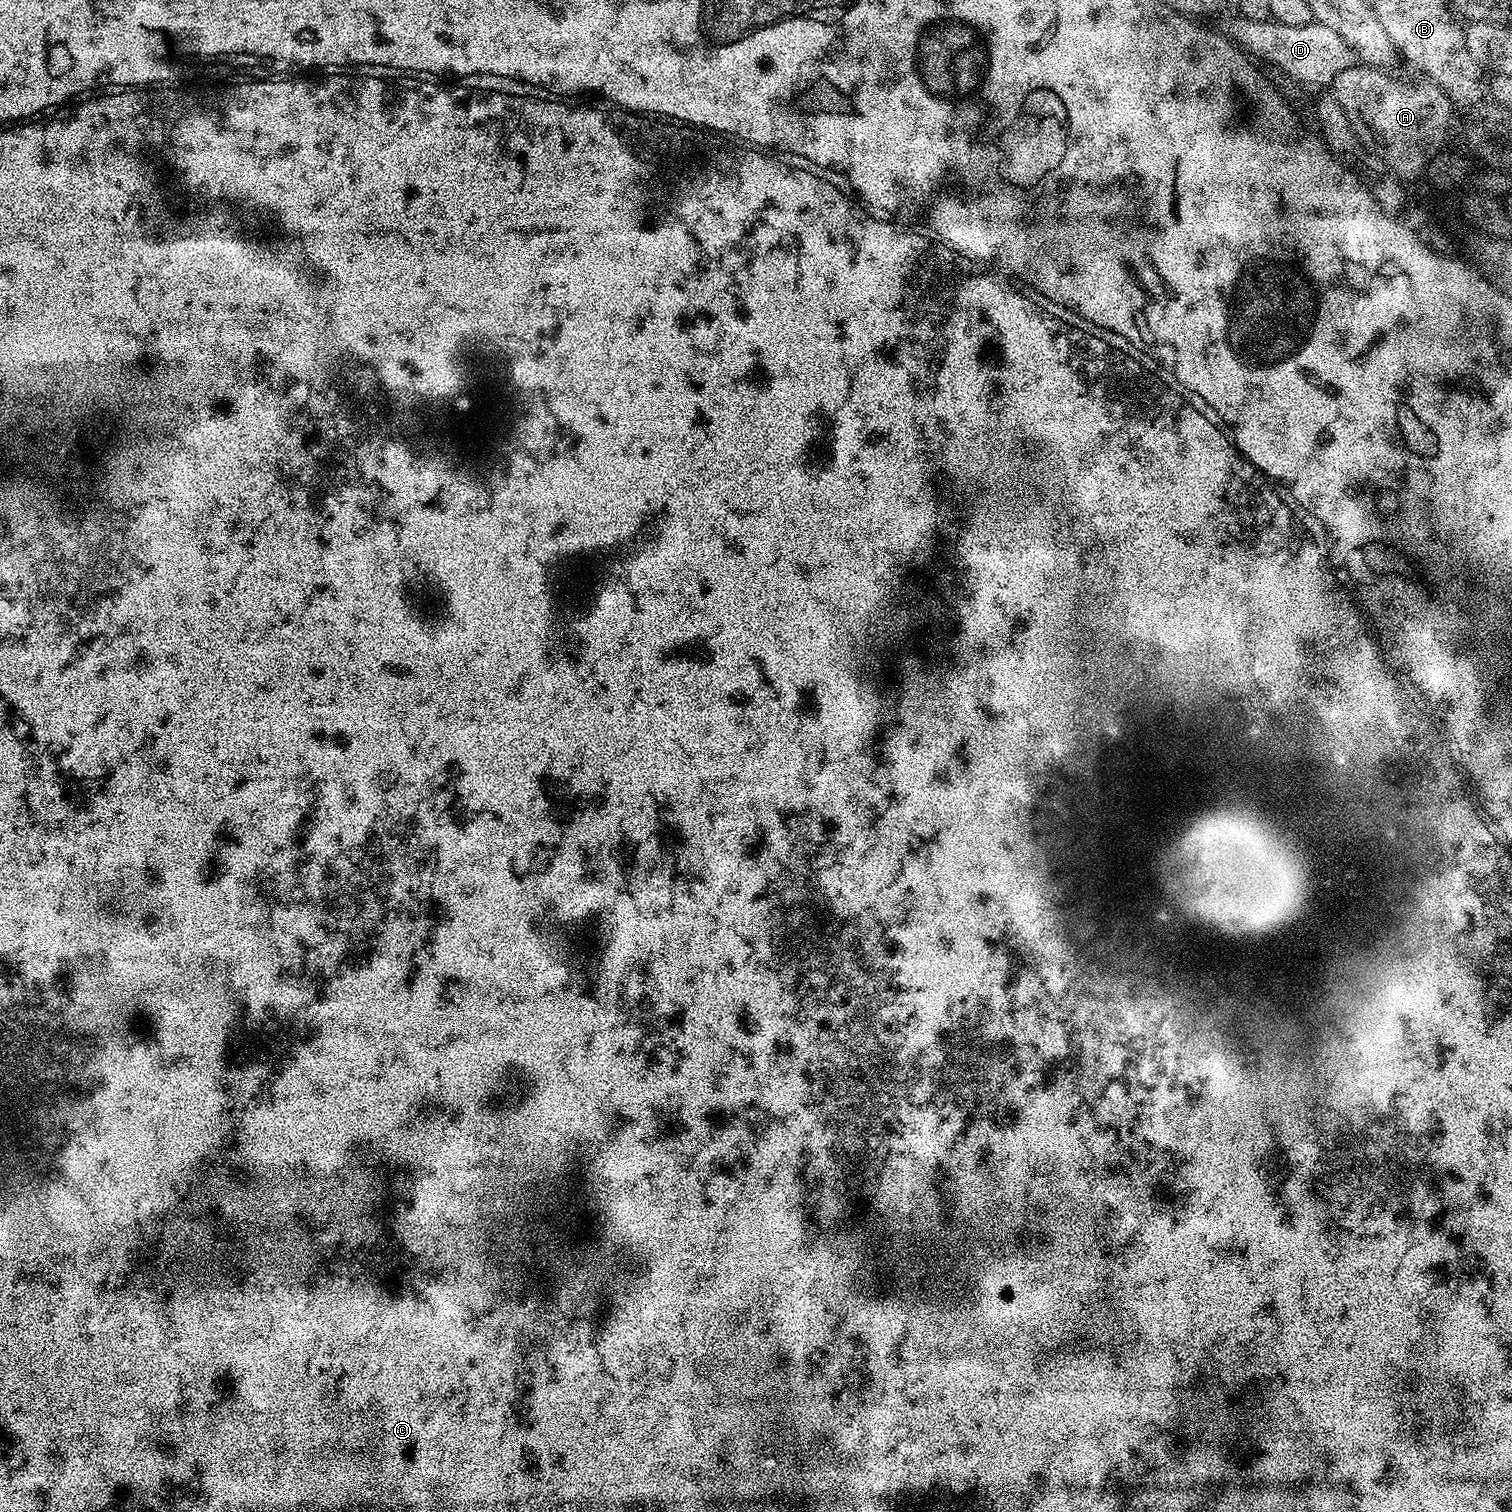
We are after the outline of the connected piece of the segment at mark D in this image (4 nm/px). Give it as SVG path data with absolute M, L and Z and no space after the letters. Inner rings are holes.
M1236 18L1230 31L1233 44L1244 49L1249 56L1257 61L1265 60L1265 65L1281 68L1288 76L1289 81L1297 80L1300 84L1324 84L1330 86L1338 74L1350 70L1354 66L1354 53L1336 31L1330 26L1318 23L1306 26L1286 26L1277 20L1266 22L1250 22L1243 18Z

